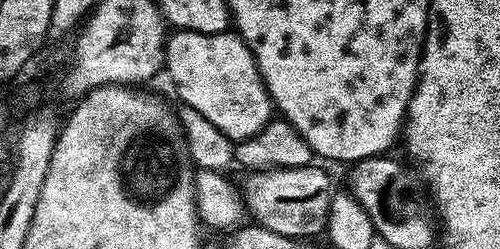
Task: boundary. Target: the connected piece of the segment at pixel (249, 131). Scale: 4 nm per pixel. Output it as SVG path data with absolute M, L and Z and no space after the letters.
M228 30L217 34L172 31L167 37L165 72L166 75L171 75L172 82L179 87L182 103L197 110L197 114L209 118L209 122L213 122L213 126L217 126L217 130L224 132L233 142L247 141L258 135L273 119L271 96L263 84L257 62L247 43L234 31Z

